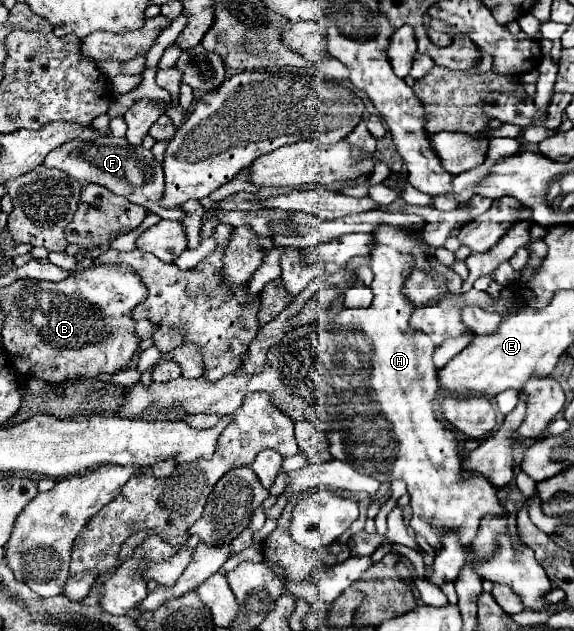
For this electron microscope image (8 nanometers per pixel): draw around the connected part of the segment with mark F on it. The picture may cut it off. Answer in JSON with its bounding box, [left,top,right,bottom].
[44,136,186,220]

